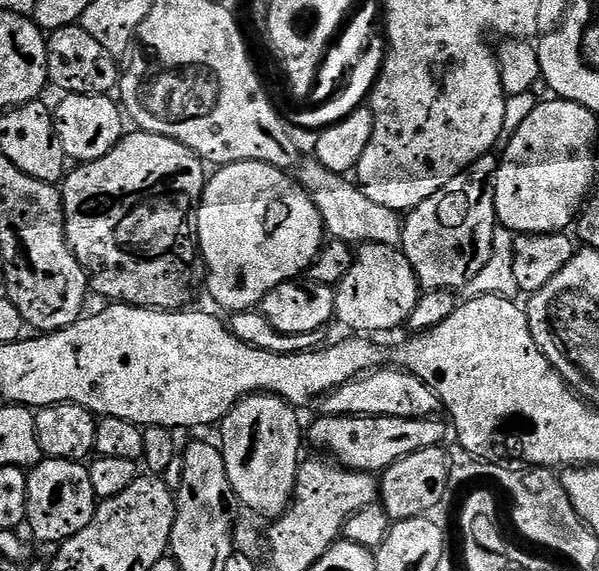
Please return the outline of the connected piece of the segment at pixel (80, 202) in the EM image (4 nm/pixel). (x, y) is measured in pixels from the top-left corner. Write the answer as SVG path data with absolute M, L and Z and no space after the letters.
M139 129L125 134L123 139L106 153L106 157L98 157L98 161L81 163L73 166L67 172L62 183L62 194L64 196L64 232L68 238L68 245L76 254L76 259L88 273L90 287L104 298L104 301L115 301L117 303L129 303L131 307L150 307L158 311L174 311L185 306L184 303L192 295L192 275L188 270L192 262L198 259L198 240L196 238L196 208L200 206L200 198L204 196L204 184L206 182L206 164L199 159L191 149L174 141L170 137L155 135L149 131Z

